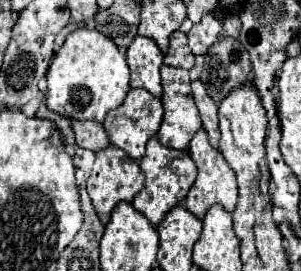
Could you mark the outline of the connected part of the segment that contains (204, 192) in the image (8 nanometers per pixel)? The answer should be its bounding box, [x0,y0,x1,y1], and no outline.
[185,131,237,219]

